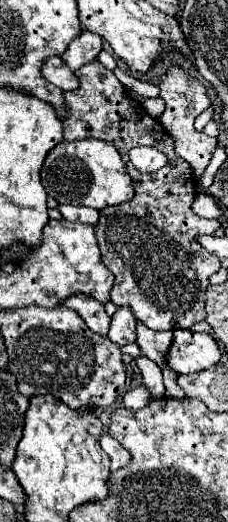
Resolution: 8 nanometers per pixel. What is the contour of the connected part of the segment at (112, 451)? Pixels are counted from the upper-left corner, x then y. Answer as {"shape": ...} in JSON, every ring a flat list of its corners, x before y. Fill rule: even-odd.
{"shape":[[103,433,99,443,101,443,101,449,111,457,111,471,117,471,117,469,121,469,121,467,125,467,129,463,129,459,131,459,129,451,123,449,119,445,119,441,115,441,111,435]]}

